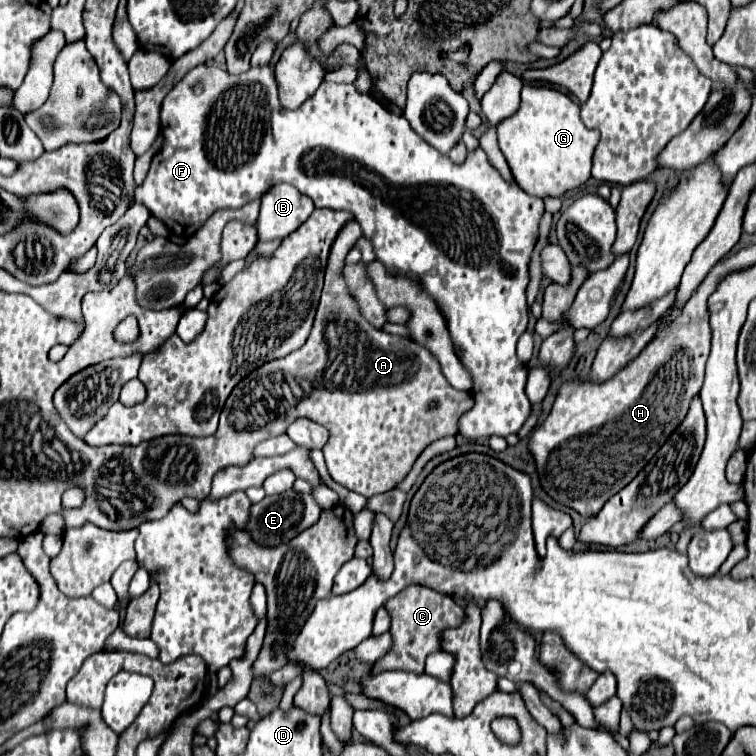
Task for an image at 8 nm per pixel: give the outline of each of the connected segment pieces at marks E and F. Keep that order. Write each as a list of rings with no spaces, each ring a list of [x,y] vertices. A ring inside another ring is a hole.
[[[288,490],[280,496],[266,496],[262,502],[252,506],[252,516],[248,524],[248,534],[262,546],[278,546],[290,542],[294,536],[298,536],[302,530],[310,528],[314,522],[318,522],[322,508],[314,500],[312,494],[300,494],[296,490]]]
[[[270,64],[258,66],[239,75],[230,75],[226,70],[220,70],[216,66],[200,66],[190,70],[164,98],[162,102],[162,136],[164,136],[164,146],[162,150],[154,156],[150,172],[144,180],[142,186],[136,188],[134,200],[142,202],[148,206],[152,216],[162,220],[170,232],[182,238],[190,238],[216,210],[220,208],[242,208],[254,198],[260,198],[266,188],[278,184],[278,182],[288,182],[302,194],[310,196],[316,208],[332,208],[332,210],[348,210],[356,216],[356,222],[362,226],[364,236],[374,244],[376,258],[396,276],[408,276],[412,280],[418,280],[424,284],[426,292],[434,298],[440,314],[448,322],[448,332],[456,348],[462,350],[462,366],[472,374],[474,378],[474,388],[472,394],[476,398],[476,404],[472,410],[468,410],[460,418],[460,434],[468,440],[480,440],[480,438],[490,438],[490,436],[508,436],[516,434],[522,424],[526,422],[530,414],[530,402],[524,394],[524,384],[528,370],[518,362],[516,358],[516,342],[520,334],[528,326],[528,306],[526,306],[526,288],[530,282],[530,256],[534,250],[534,244],[538,240],[538,224],[544,214],[544,202],[536,196],[528,196],[516,182],[504,180],[498,170],[488,162],[486,152],[478,146],[474,152],[468,152],[466,160],[462,164],[454,164],[448,160],[448,156],[440,154],[436,148],[430,148],[426,140],[422,140],[408,124],[404,116],[398,116],[394,112],[388,112],[378,100],[374,100],[370,94],[362,94],[356,90],[354,84],[332,84],[324,82],[320,90],[304,102],[304,110],[286,110],[282,108],[278,100],[278,86],[276,86],[276,76]],[[228,92],[226,104],[222,104],[222,112],[208,112],[208,108],[218,108],[218,100],[224,100]]]

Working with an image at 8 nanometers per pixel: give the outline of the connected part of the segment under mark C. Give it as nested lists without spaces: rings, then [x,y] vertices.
[[[406,586],[402,592],[398,592],[394,598],[390,598],[386,602],[386,610],[390,612],[390,618],[392,618],[390,634],[394,638],[394,648],[390,654],[386,654],[382,660],[378,660],[378,664],[374,664],[372,668],[394,668],[394,670],[408,670],[408,672],[424,672],[426,656],[440,650],[440,632],[444,628],[456,626],[464,620],[464,610],[452,598],[438,594],[432,588],[424,590],[424,586]]]

